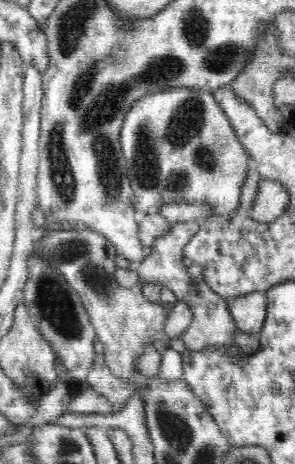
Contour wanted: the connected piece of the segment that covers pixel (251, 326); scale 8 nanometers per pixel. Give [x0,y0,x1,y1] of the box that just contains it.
[227,291,267,338]

